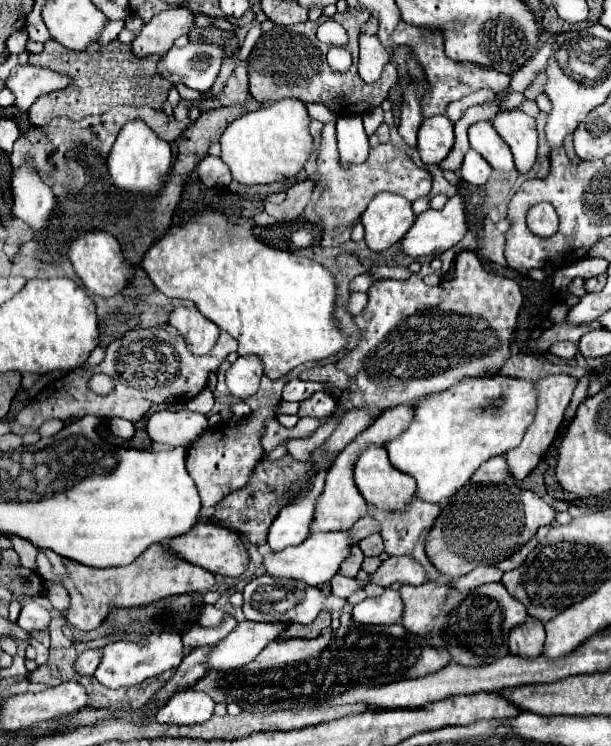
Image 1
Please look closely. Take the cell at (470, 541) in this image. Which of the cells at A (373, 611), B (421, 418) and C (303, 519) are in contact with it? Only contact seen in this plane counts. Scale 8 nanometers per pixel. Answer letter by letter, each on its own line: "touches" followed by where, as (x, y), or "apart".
A: apart
B: touches (455, 493)
C: apart

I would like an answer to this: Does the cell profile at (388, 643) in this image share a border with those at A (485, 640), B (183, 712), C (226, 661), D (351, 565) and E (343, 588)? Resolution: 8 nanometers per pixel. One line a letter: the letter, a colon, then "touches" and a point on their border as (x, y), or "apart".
A: touches (425, 640)
B: touches (205, 692)
C: touches (245, 663)
D: apart
E: apart

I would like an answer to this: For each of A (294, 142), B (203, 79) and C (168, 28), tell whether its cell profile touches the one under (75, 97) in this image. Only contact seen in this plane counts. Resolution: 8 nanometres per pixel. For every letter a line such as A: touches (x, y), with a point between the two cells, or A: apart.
A: apart
B: touches (161, 73)
C: touches (143, 57)

